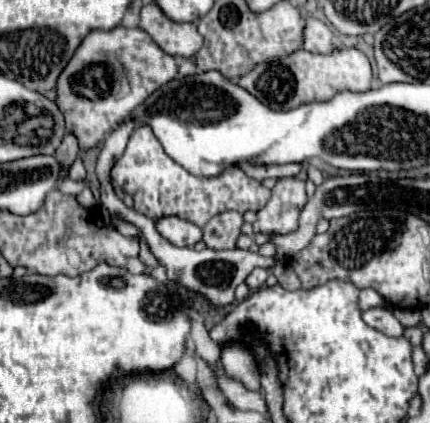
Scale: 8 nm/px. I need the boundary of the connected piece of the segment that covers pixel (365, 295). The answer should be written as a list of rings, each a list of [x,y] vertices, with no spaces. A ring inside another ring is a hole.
[[[362,289],[360,291],[360,309],[372,309],[372,307],[380,307],[384,303],[384,299],[374,291],[374,289]]]

